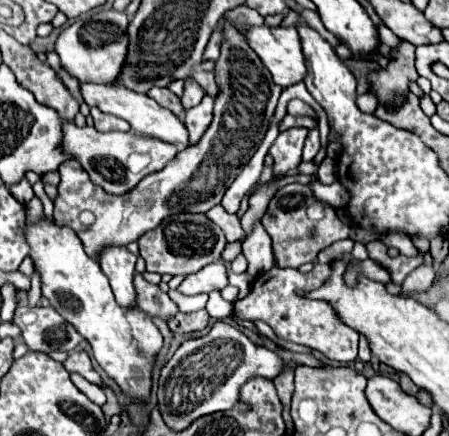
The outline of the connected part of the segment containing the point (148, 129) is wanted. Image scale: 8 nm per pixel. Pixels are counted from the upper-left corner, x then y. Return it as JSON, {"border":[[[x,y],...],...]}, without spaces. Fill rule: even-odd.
{"border":[[[84,82],[80,84],[80,94],[82,100],[88,106],[96,106],[106,114],[114,114],[124,118],[132,130],[136,134],[144,134],[144,136],[154,136],[160,138],[164,142],[178,142],[182,146],[188,144],[188,130],[184,130],[184,124],[180,118],[176,118],[170,110],[164,110],[162,106],[158,106],[152,98],[148,98],[146,94],[138,94],[134,90],[128,90],[124,86],[114,86],[114,84],[92,84],[92,82]]]}

